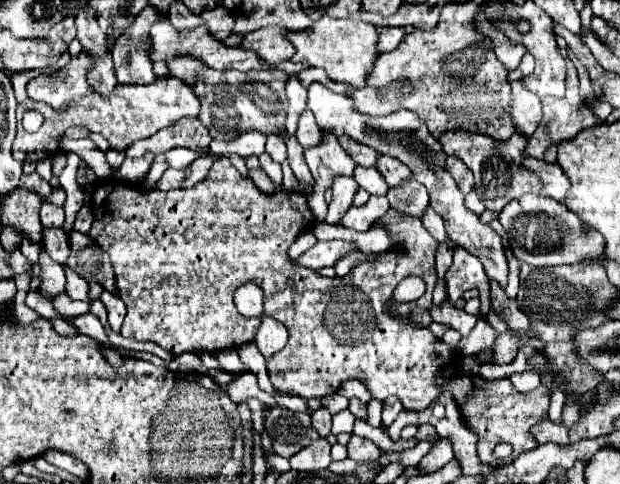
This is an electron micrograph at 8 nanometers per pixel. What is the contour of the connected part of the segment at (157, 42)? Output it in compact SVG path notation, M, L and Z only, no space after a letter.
M161 19L161 21L155 21L153 27L151 27L151 61L161 61L161 59L175 59L175 57L195 57L199 61L203 61L207 67L211 69L217 69L217 71L231 71L231 69L237 69L237 71L249 71L249 69L269 69L265 63L261 63L257 59L257 55L253 51L245 51L241 47L225 47L221 41L213 39L207 31L207 27L197 27L197 29L191 29L191 31L179 31L175 29L169 19Z

